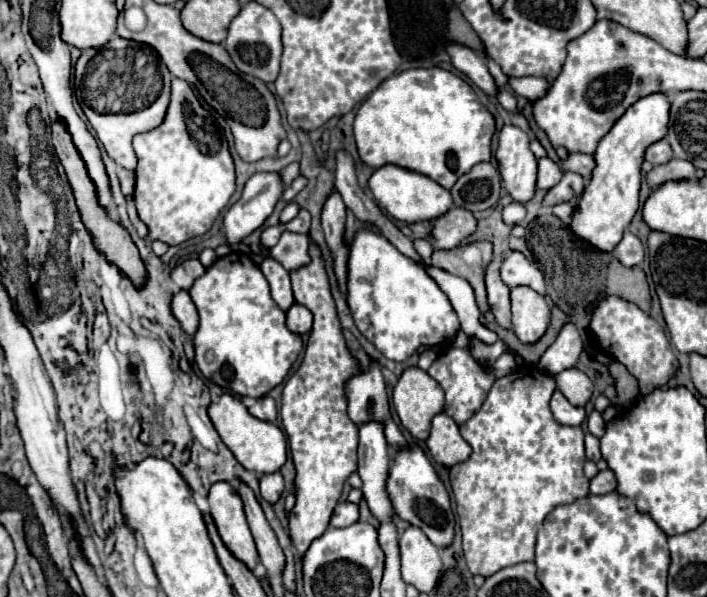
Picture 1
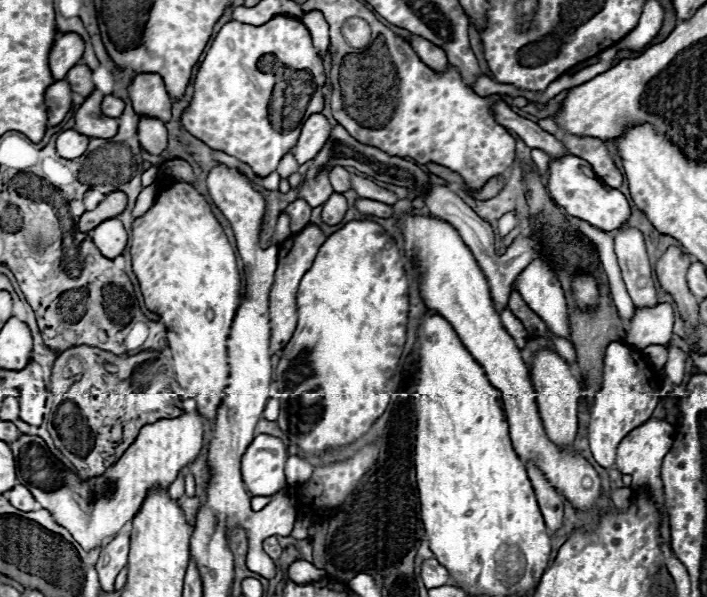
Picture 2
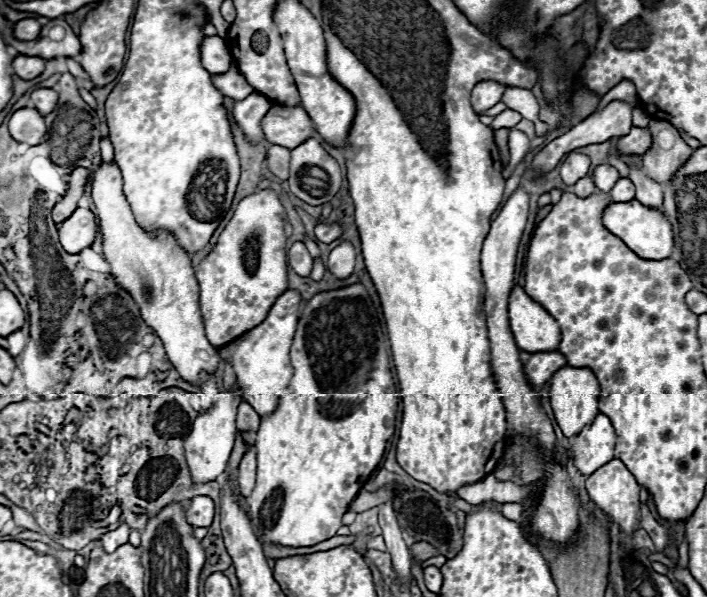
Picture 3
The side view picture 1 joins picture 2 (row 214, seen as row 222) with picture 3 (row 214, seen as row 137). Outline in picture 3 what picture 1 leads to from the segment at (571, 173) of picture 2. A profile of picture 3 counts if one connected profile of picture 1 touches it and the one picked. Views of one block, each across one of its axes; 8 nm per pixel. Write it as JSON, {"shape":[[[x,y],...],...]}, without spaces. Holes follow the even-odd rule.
{"shape":[[[638,200],[612,202],[604,210],[604,226],[644,260],[664,260],[664,258],[670,258],[672,254],[674,236],[672,236],[672,226],[668,224],[668,218],[664,216],[664,212],[656,208],[648,208]]]}

